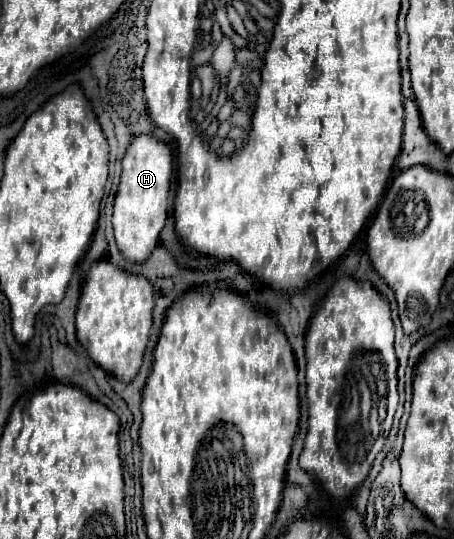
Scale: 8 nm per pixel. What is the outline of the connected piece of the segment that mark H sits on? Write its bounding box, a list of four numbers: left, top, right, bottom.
[113,136,171,262]

